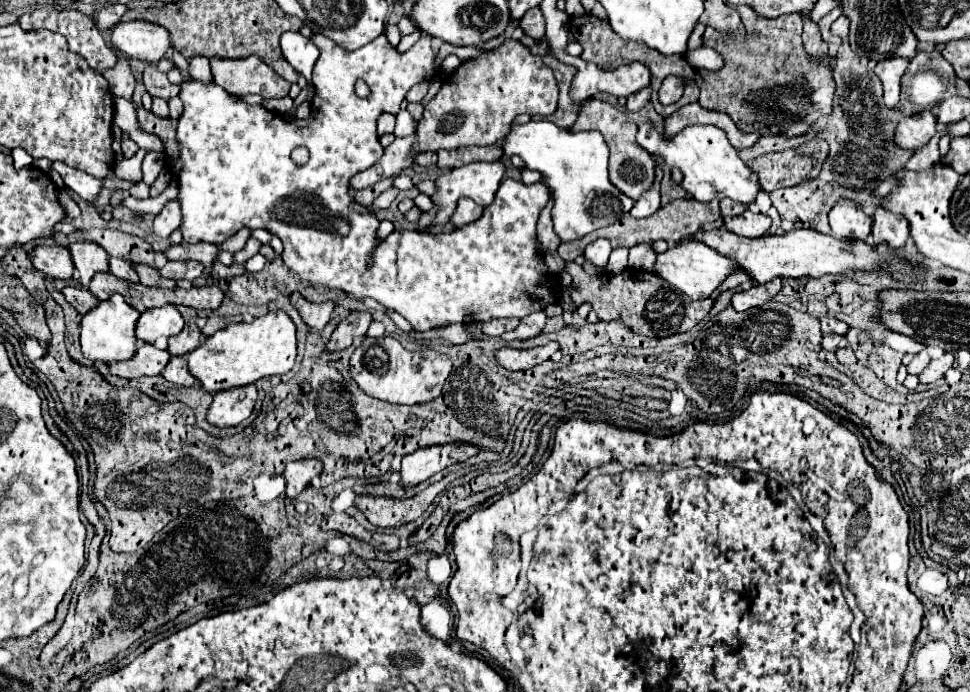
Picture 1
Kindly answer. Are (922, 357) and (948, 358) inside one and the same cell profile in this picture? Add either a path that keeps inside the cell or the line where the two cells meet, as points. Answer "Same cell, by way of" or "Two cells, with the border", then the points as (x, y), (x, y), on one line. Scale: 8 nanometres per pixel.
Two cells, with the border (919, 376), (920, 373), (922, 373), (922, 371), (928, 366), (928, 363), (930, 363), (931, 360)

